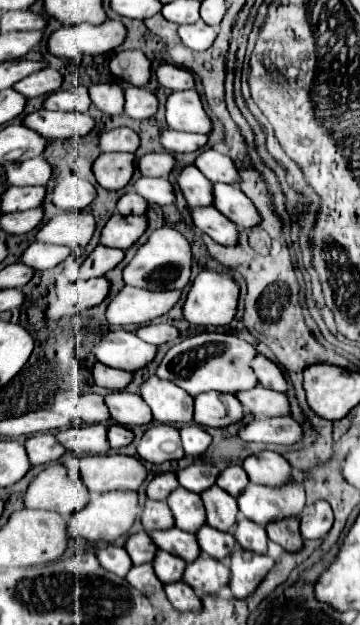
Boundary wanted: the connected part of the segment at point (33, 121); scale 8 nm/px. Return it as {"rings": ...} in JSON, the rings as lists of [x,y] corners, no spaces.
{"rings":[[[38,110],[24,116],[22,124],[34,132],[38,132],[46,140],[86,136],[94,128],[94,120],[90,114],[80,112],[50,112]]]}

